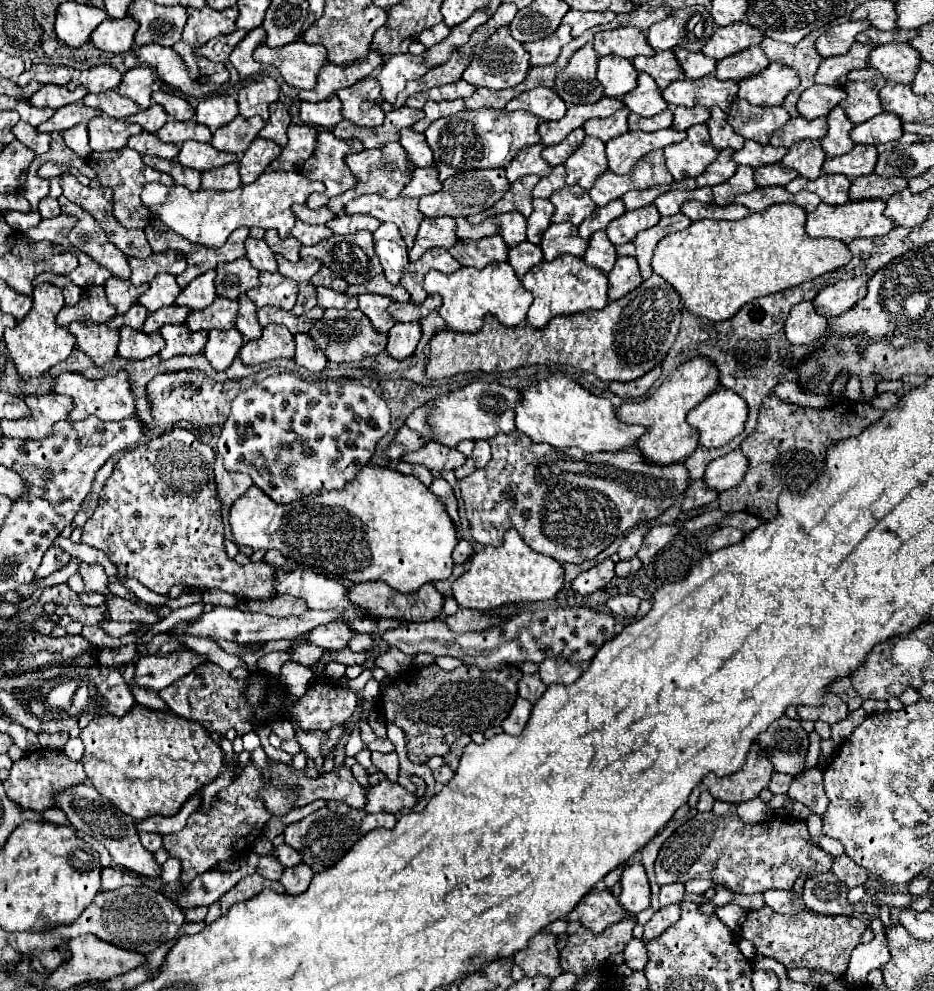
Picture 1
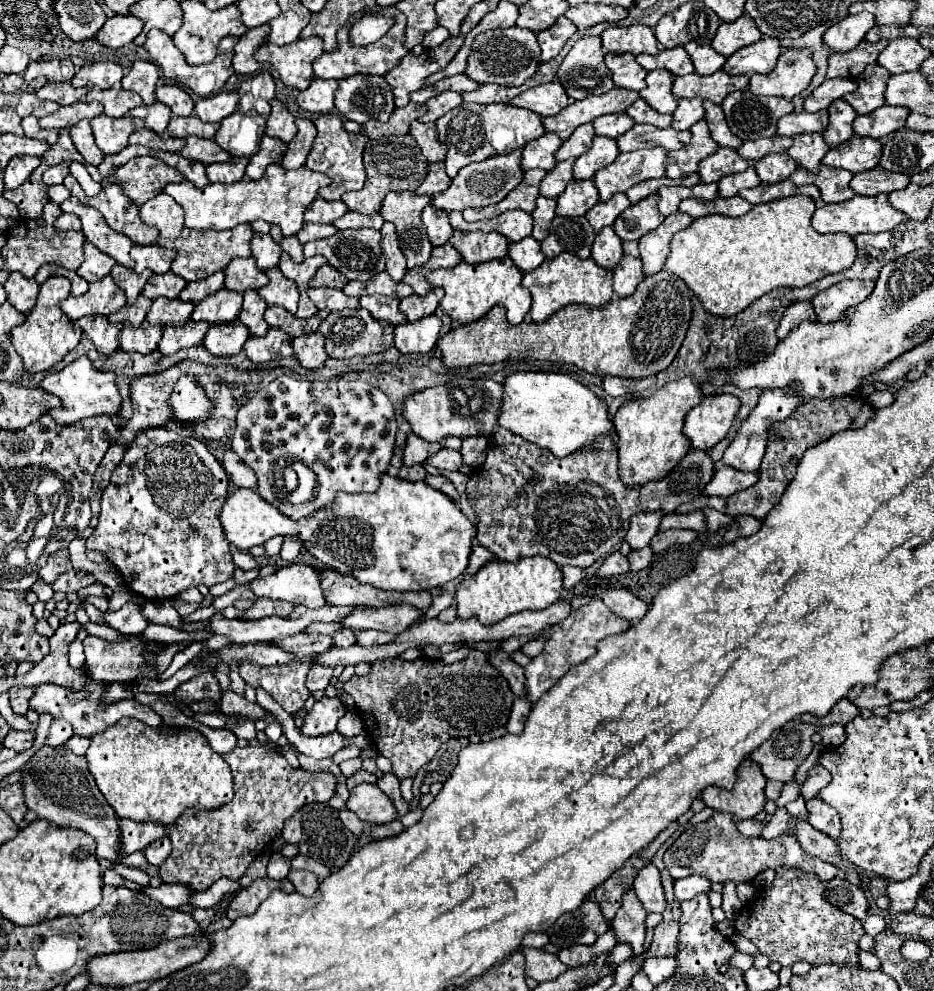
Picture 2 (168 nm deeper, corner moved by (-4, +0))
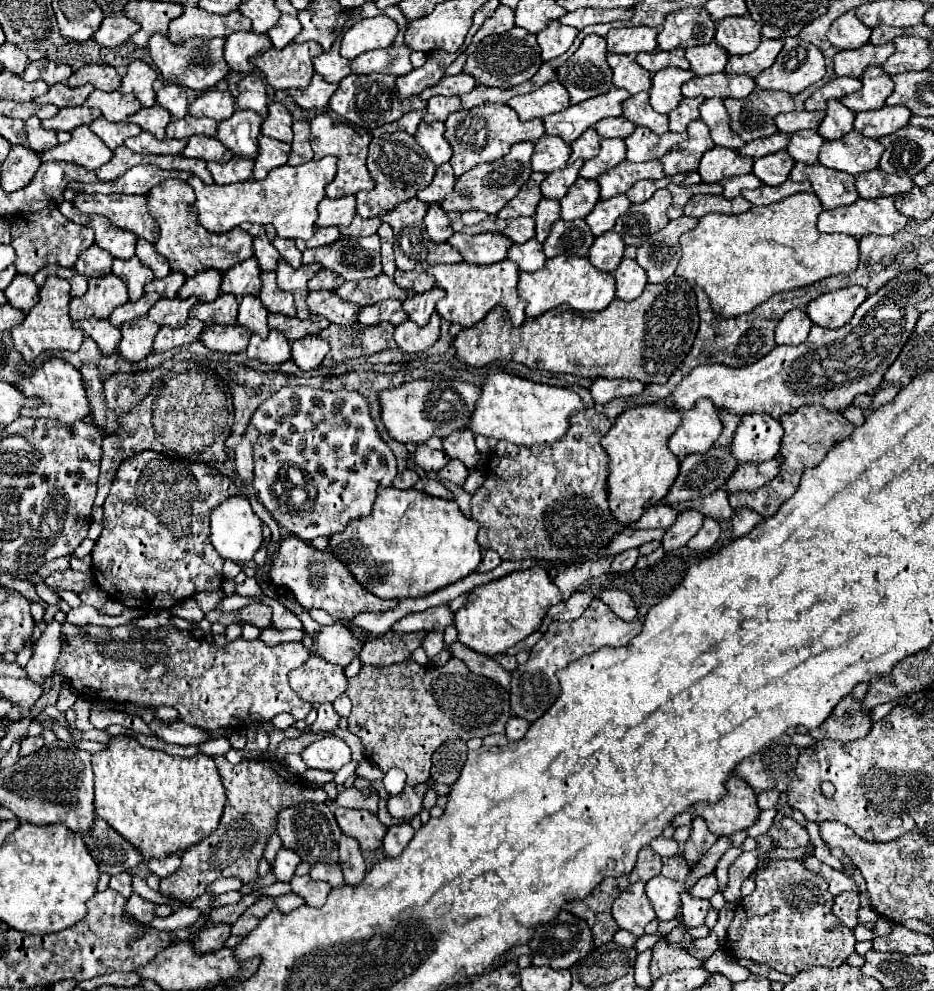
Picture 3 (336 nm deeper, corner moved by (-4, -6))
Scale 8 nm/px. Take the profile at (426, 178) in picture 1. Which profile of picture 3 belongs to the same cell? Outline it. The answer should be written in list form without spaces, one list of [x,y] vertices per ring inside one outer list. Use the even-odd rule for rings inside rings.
[[[441,164],[435,172],[433,182],[425,190],[419,190],[417,198],[421,198],[425,204],[441,202],[453,190],[453,186],[455,186],[455,176],[451,164]]]

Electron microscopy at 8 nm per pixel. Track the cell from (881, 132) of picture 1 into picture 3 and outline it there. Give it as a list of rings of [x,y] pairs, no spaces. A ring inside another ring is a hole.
[[[883,106],[879,110],[867,110],[857,114],[855,130],[869,138],[881,138],[905,126],[909,118],[911,118],[911,112],[905,106]]]

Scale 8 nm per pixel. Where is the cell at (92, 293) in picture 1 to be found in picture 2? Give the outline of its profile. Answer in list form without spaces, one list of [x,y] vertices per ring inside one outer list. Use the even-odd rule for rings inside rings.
[[[105,276],[99,282],[89,284],[89,290],[83,296],[69,296],[63,302],[63,312],[69,320],[77,320],[87,314],[99,314],[99,316],[111,316],[113,312],[121,310],[125,306],[123,292],[115,286],[111,276]]]

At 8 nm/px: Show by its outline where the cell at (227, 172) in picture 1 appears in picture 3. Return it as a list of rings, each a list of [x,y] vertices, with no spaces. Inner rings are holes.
[[[233,156],[229,162],[225,164],[217,164],[217,162],[207,162],[207,168],[211,170],[213,178],[217,184],[233,184],[233,182],[245,182],[251,178],[253,174],[253,160],[249,158],[241,158],[241,156]]]

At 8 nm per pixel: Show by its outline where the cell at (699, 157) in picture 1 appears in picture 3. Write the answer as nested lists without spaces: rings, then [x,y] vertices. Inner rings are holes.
[[[693,120],[687,126],[687,140],[675,148],[675,152],[667,152],[661,158],[663,170],[665,174],[673,176],[679,172],[693,172],[699,166],[699,160],[703,156],[703,152],[707,152],[709,148],[713,148],[713,140],[709,136],[709,128],[707,124],[703,124],[701,120]]]

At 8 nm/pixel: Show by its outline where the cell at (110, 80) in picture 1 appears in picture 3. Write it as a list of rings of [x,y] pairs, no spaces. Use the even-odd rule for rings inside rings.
[[[89,64],[89,66],[83,66],[83,68],[75,70],[71,74],[71,78],[67,80],[67,84],[71,88],[83,86],[87,82],[93,84],[95,88],[99,88],[99,90],[111,92],[111,90],[119,90],[121,76],[119,76],[119,72],[113,66],[107,66],[107,64]]]

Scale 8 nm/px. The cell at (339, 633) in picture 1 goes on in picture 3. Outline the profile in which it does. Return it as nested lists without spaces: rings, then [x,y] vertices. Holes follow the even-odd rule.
[[[63,622],[61,624],[61,654],[55,662],[55,672],[61,674],[63,678],[67,678],[73,686],[73,690],[81,696],[85,696],[87,700],[111,700],[111,702],[133,702],[133,704],[141,704],[141,706],[173,706],[177,712],[179,712],[179,720],[185,722],[185,724],[191,724],[191,726],[199,726],[199,728],[205,728],[209,732],[213,730],[243,730],[245,728],[245,720],[273,720],[277,714],[281,712],[289,712],[295,720],[303,720],[309,710],[311,710],[311,704],[309,702],[301,702],[301,698],[289,688],[289,680],[287,680],[287,674],[301,666],[307,658],[309,658],[309,650],[301,644],[301,642],[285,642],[285,644],[277,644],[277,646],[265,646],[261,640],[243,640],[243,638],[237,638],[233,642],[227,642],[225,648],[217,646],[217,644],[209,644],[205,638],[195,638],[191,630],[177,630],[173,626],[161,626],[159,630],[153,628],[153,630],[141,630],[141,628],[135,628],[131,624],[127,626],[117,626],[117,628],[103,628],[103,626],[83,626],[83,628],[77,628],[69,622]]]

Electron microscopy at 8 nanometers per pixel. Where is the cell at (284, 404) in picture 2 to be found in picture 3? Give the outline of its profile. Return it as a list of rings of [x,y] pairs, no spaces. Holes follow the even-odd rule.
[[[285,386],[257,408],[251,424],[259,430],[259,438],[255,444],[253,490],[259,502],[269,510],[273,520],[287,532],[303,540],[337,534],[345,530],[351,520],[369,516],[377,498],[377,490],[391,486],[393,478],[397,476],[395,456],[381,440],[375,422],[369,416],[369,404],[359,392],[325,392],[309,386]],[[291,466],[299,468],[305,476],[309,476],[315,488],[313,508],[301,510],[297,514],[293,514],[293,508],[283,496],[283,488],[287,486],[287,468]]]

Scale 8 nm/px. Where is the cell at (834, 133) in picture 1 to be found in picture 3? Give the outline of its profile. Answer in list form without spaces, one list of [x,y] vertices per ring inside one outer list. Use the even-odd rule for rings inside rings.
[[[833,98],[829,100],[825,118],[819,124],[819,134],[825,140],[837,140],[853,130],[853,120],[855,120],[855,114],[849,108],[845,108],[839,100]]]

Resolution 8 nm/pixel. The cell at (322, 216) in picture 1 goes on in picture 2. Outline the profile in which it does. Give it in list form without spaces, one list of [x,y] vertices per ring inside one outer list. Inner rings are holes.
[[[321,196],[313,200],[309,210],[305,212],[305,222],[319,222],[319,224],[331,224],[333,220],[341,218],[347,212],[347,206],[341,200],[325,202]]]

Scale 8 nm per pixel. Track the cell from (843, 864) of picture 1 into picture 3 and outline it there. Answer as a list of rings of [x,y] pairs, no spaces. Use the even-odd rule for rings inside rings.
[[[781,818],[777,824],[769,828],[769,838],[779,846],[779,848],[799,848],[809,844],[809,834],[803,826],[799,826],[791,818]]]

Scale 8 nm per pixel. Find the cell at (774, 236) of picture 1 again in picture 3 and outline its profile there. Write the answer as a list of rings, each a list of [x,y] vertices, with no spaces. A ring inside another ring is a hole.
[[[799,192],[779,200],[771,206],[751,206],[743,214],[705,214],[699,218],[697,228],[681,236],[681,264],[675,274],[693,280],[711,300],[713,312],[723,318],[741,316],[763,304],[777,292],[811,286],[833,274],[849,274],[859,264],[859,242],[845,234],[823,234],[817,230],[817,216],[823,212],[821,200],[815,192]]]

